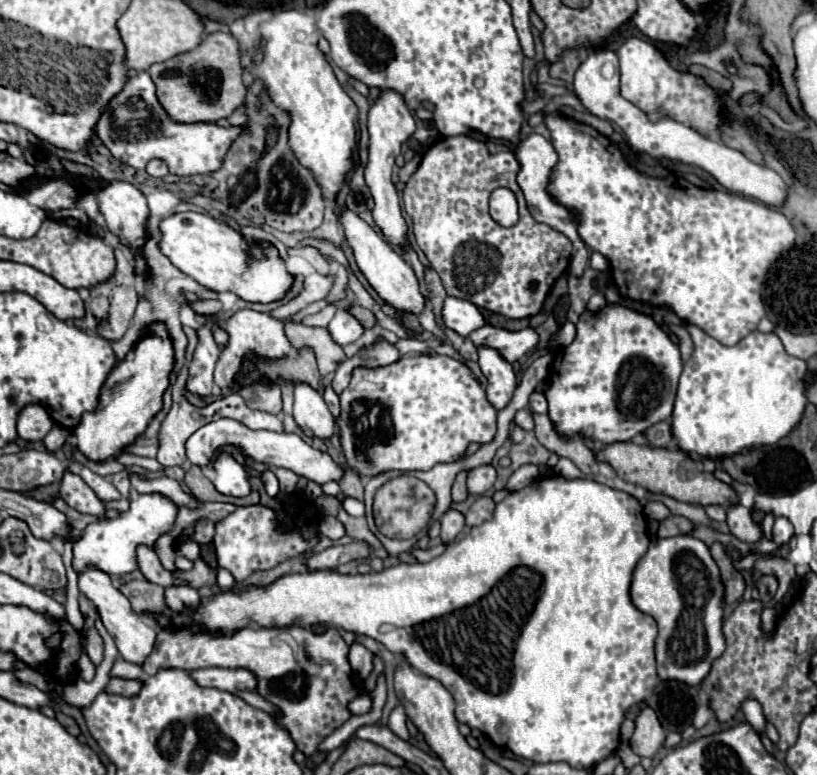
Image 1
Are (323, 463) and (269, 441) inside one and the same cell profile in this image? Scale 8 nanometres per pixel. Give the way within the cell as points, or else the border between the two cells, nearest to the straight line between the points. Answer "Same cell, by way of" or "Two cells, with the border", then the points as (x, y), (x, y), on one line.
Same cell, by way of (295, 458)

